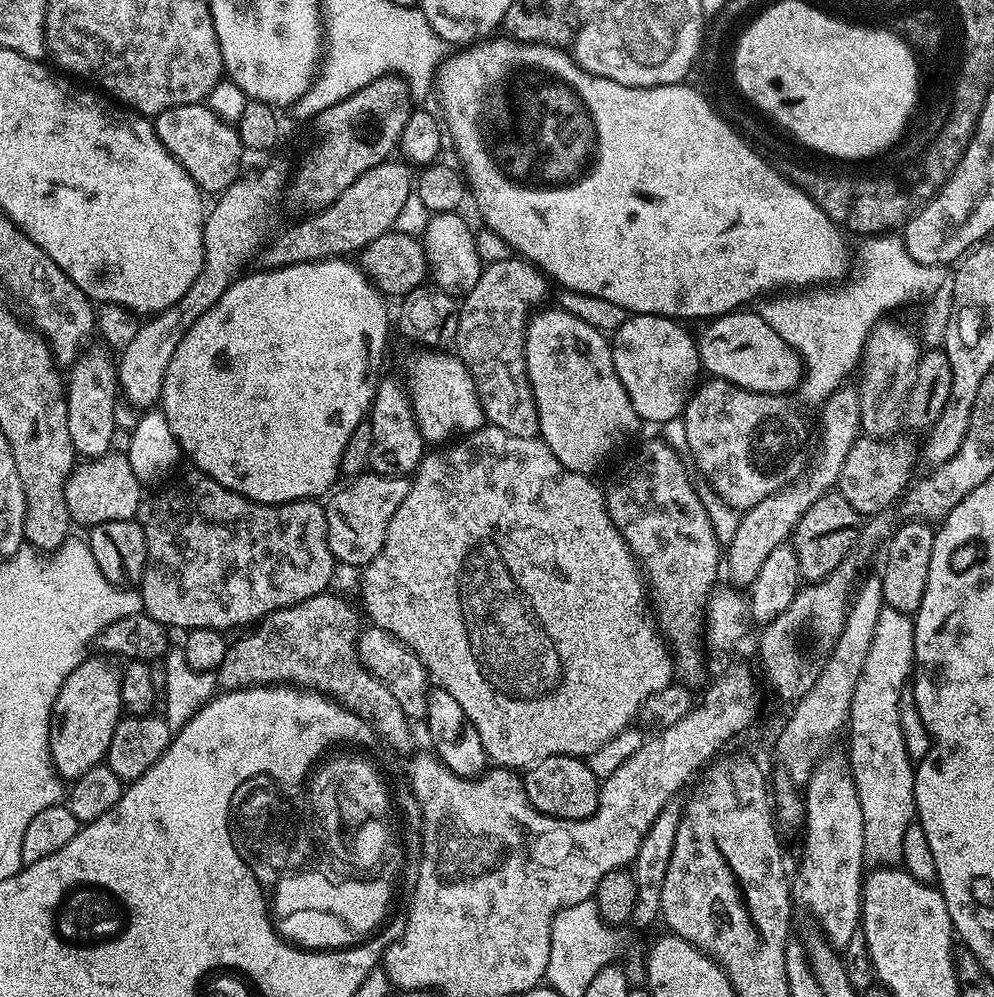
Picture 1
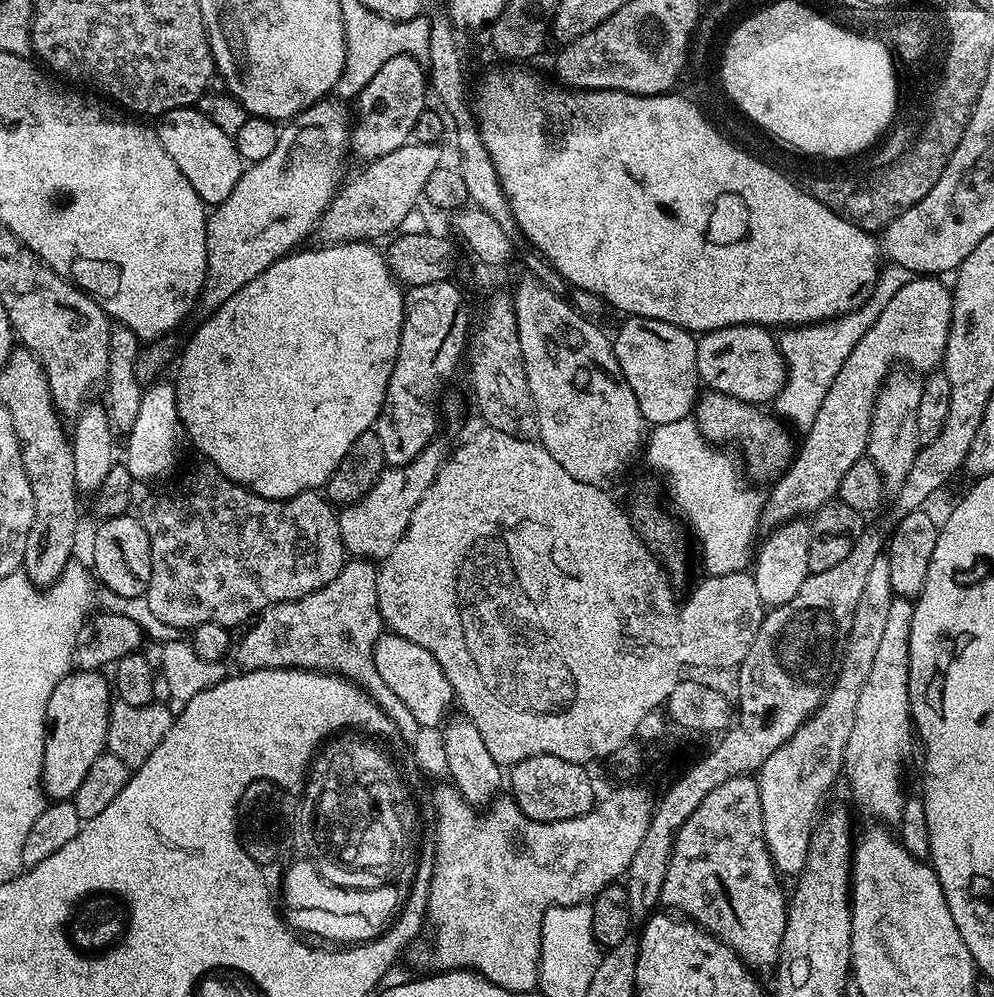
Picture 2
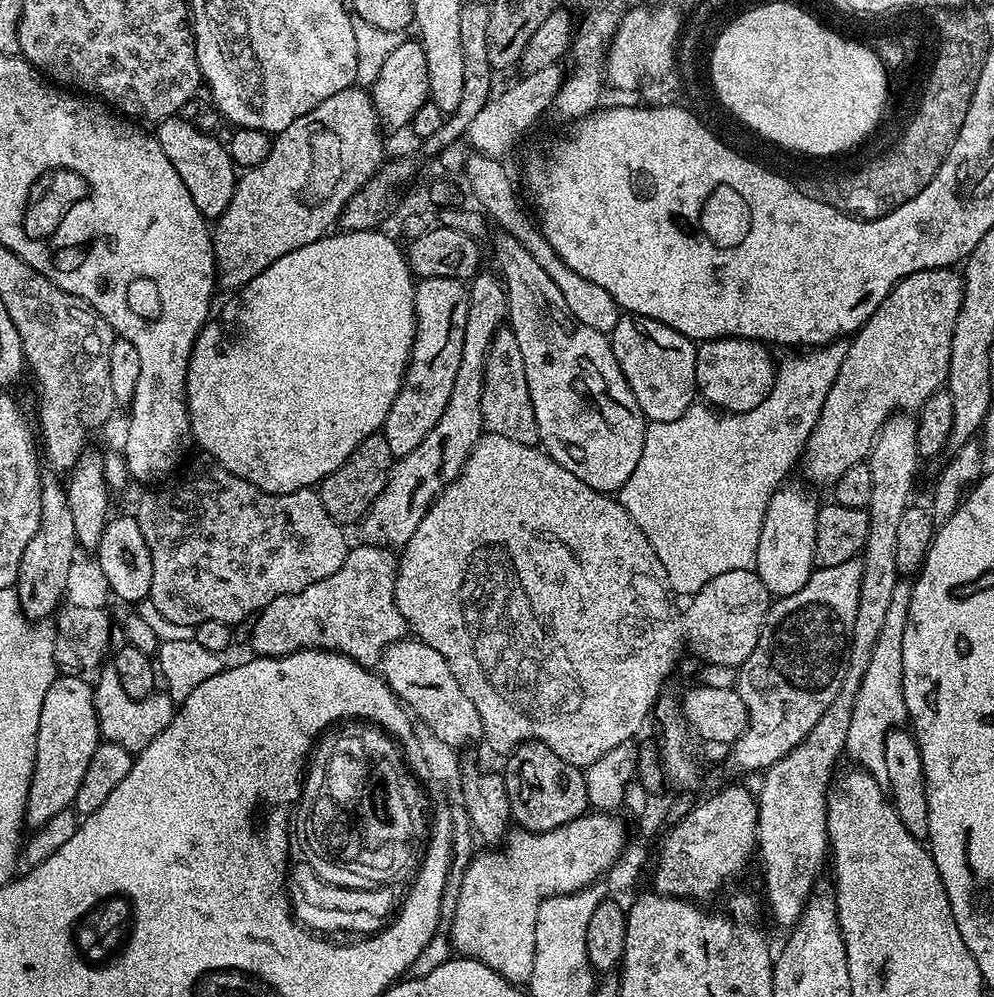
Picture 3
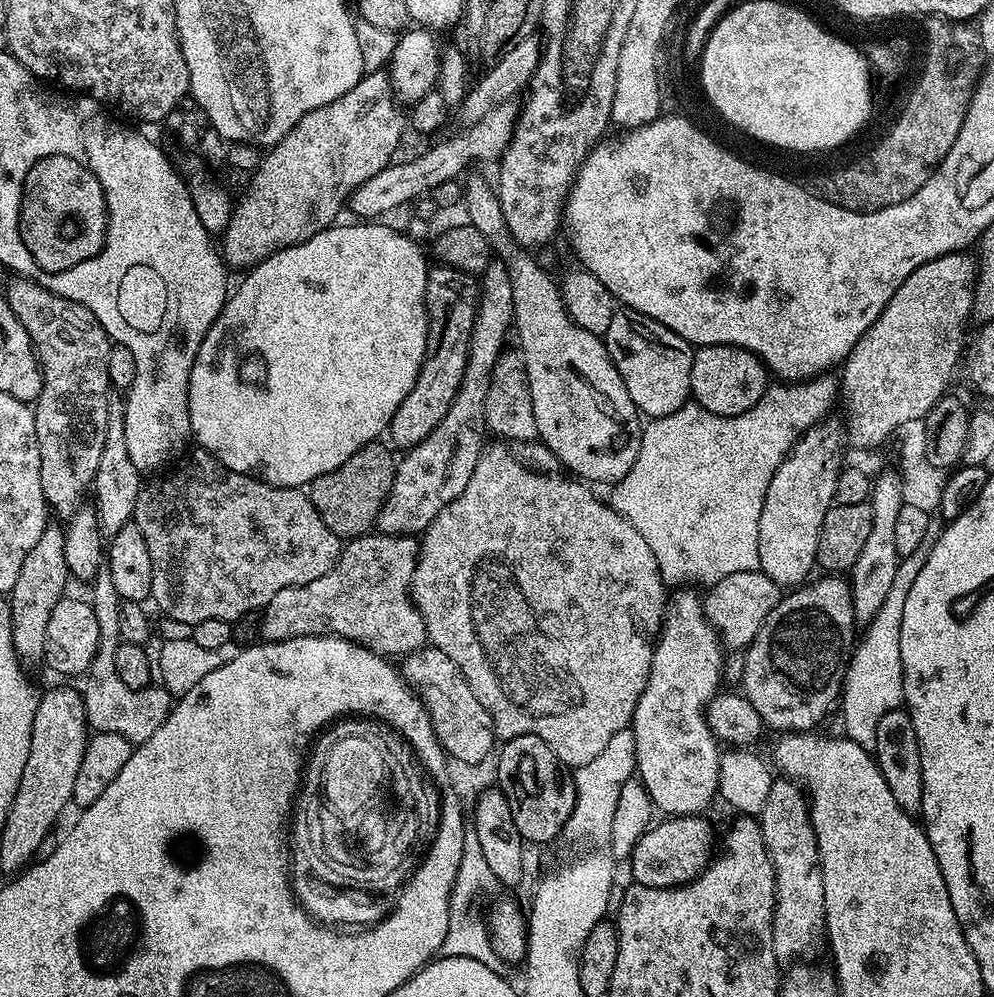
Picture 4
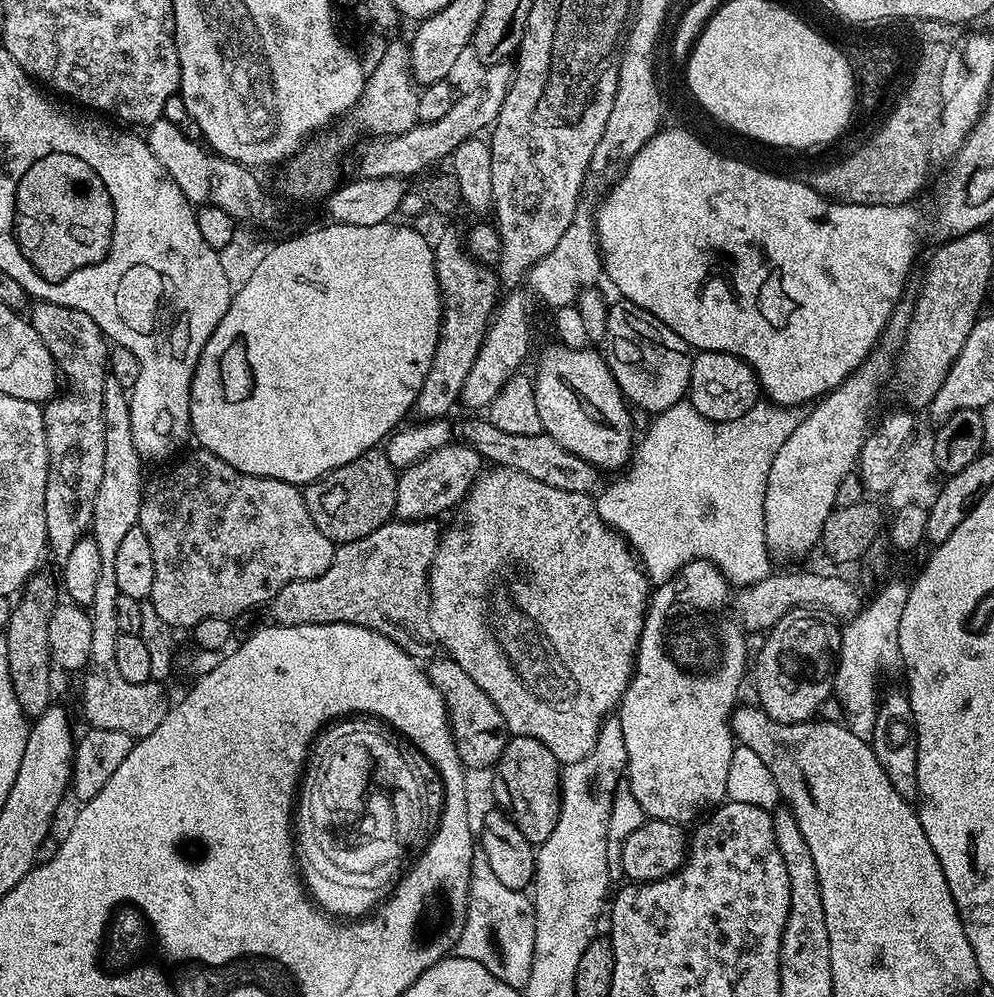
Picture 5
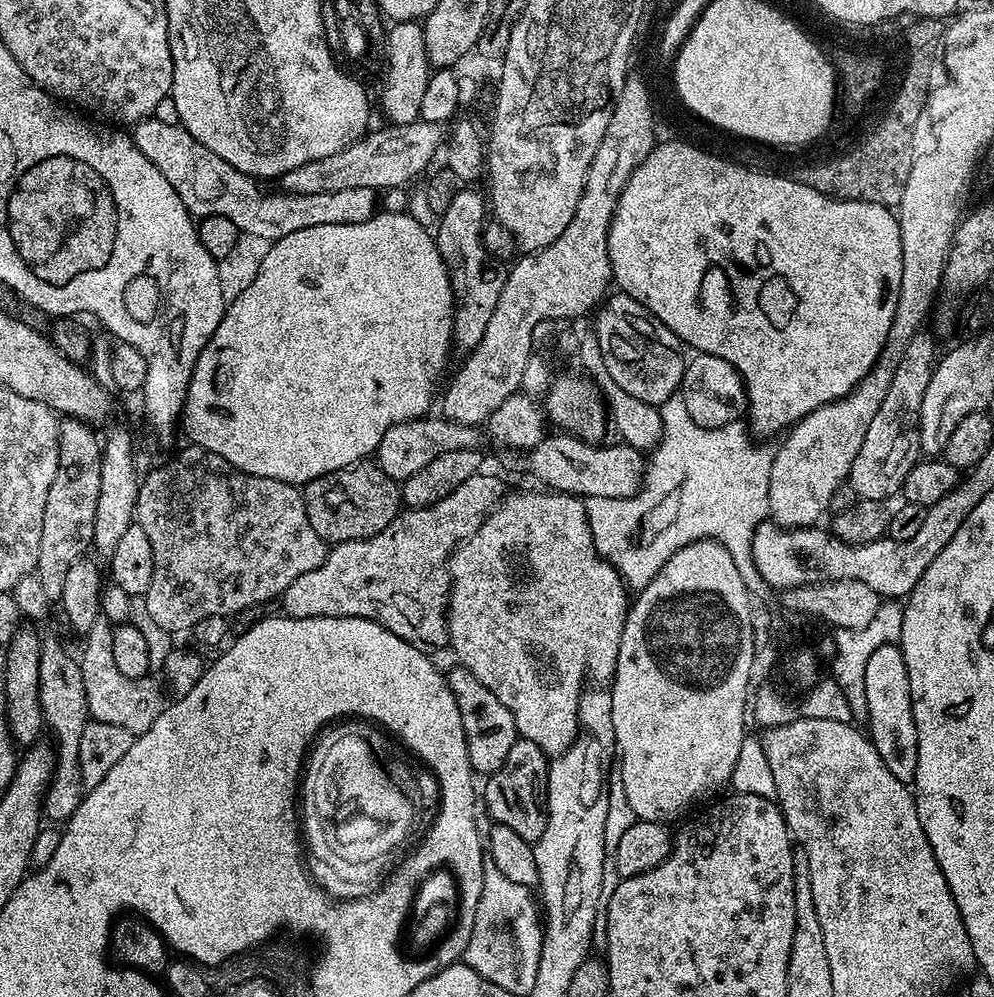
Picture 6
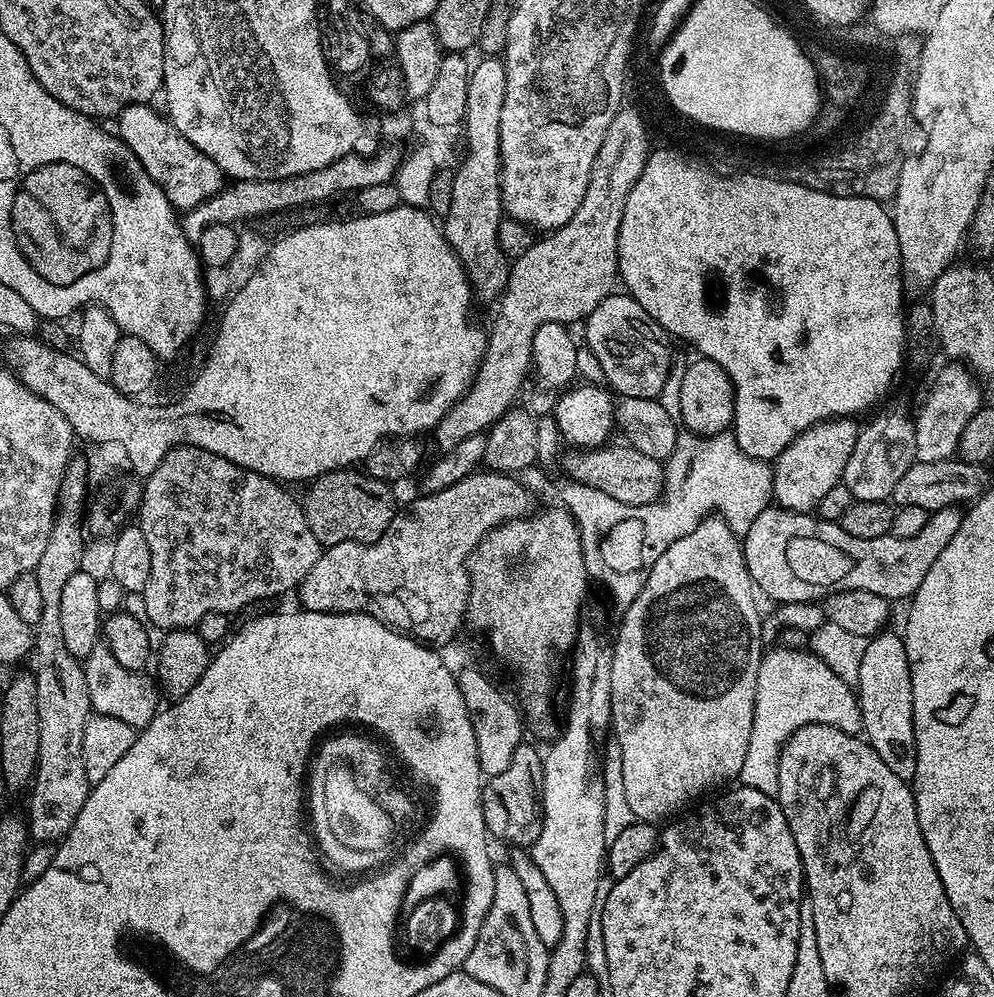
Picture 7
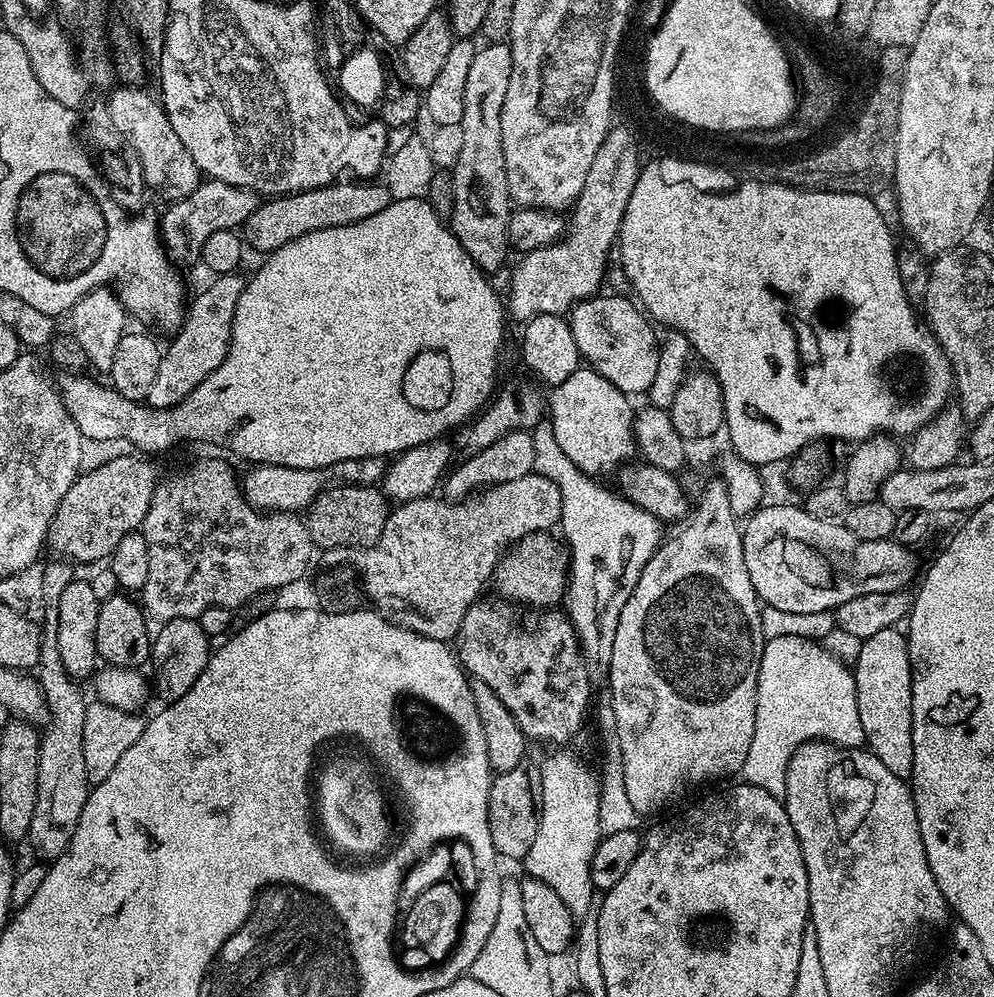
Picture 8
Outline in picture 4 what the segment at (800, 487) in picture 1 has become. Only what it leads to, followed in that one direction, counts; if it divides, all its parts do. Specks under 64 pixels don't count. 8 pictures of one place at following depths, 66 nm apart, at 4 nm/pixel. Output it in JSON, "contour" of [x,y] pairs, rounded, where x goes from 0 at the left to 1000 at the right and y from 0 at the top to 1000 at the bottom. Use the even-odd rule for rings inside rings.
{"contour":[[[973,252],[957,253],[948,259],[940,259],[928,267],[924,267],[924,271],[920,271],[920,275],[915,275],[915,279],[911,279],[911,283],[907,283],[907,287],[903,287],[903,291],[899,291],[899,299],[895,299],[895,303],[891,303],[891,307],[884,319],[879,323],[879,327],[875,327],[875,331],[871,331],[871,335],[863,341],[859,351],[853,356],[852,361],[849,362],[847,366],[849,378],[847,376],[844,378],[843,389],[847,394],[847,405],[849,401],[849,407],[853,411],[851,441],[854,446],[858,445],[861,449],[883,448],[893,436],[901,435],[909,423],[930,420],[934,412],[955,392],[954,384],[957,383],[958,376],[962,373],[962,364],[965,363],[966,352],[970,349],[970,328],[973,327],[974,321],[977,322],[979,320],[978,304],[980,303],[980,295],[978,292],[982,290],[982,270],[984,265],[979,258],[977,261],[974,256]]]}

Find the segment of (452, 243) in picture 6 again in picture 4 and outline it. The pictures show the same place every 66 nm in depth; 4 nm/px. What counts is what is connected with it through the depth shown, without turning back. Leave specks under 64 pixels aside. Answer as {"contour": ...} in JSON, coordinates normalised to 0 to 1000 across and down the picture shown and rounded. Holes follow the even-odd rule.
{"contour":[[[440,264],[432,268],[429,287],[431,350],[427,362],[423,365],[416,391],[408,395],[404,407],[400,407],[388,430],[389,436],[394,436],[395,443],[402,451],[415,449],[421,443],[428,441],[439,430],[441,423],[445,423],[449,411],[453,411],[457,395],[461,395],[465,375],[469,371],[473,339],[477,331],[479,309],[482,306],[483,287],[480,278],[455,269],[452,265]]]}

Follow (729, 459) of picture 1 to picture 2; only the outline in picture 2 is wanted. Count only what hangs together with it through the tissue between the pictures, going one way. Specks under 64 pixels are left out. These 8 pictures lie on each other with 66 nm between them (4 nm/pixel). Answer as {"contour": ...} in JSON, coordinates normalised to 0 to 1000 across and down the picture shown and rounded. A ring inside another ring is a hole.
{"contour":[[[715,391],[709,392],[701,400],[698,410],[698,420],[702,431],[714,444],[721,447],[744,445],[749,459],[753,460],[754,474],[752,473],[752,476],[758,482],[773,480],[776,482],[784,478],[792,473],[793,466],[799,460],[799,441],[797,445],[796,437],[798,434],[776,412],[773,412],[774,414],[769,412],[773,411]]]}

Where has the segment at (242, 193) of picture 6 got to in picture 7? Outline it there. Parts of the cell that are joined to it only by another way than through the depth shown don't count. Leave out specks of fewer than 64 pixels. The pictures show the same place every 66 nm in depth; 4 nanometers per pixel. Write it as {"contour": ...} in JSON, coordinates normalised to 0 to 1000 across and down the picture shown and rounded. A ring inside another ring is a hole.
{"contour":[[[152,103],[132,104],[122,110],[119,117],[121,139],[139,158],[149,178],[165,192],[174,209],[188,211],[207,203],[207,199],[219,195],[226,188],[225,174],[173,125],[168,115],[161,113],[160,116],[153,107]]]}

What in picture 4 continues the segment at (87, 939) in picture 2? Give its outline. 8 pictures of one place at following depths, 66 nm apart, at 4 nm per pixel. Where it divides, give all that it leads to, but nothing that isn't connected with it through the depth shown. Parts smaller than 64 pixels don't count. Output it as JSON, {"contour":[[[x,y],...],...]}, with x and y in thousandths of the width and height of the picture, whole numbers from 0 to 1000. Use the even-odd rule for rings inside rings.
{"contour":[[[113,895],[113,899],[109,899],[109,903],[105,903],[105,907],[101,907],[85,927],[80,927],[76,935],[76,955],[89,979],[117,983],[117,979],[125,979],[125,975],[133,971],[133,963],[145,955],[148,940],[149,923],[145,923],[141,903],[137,903],[137,899],[129,899],[129,895]]]}

